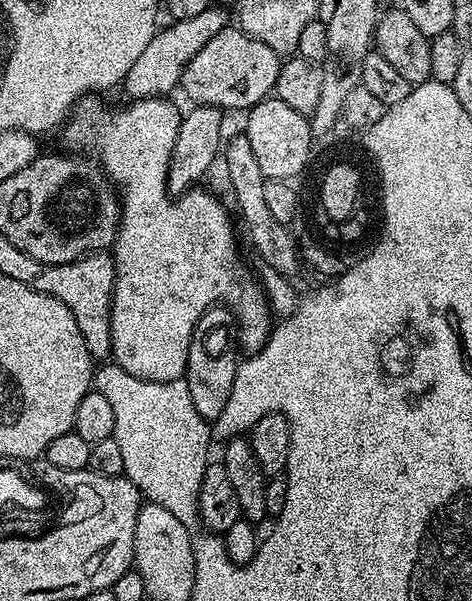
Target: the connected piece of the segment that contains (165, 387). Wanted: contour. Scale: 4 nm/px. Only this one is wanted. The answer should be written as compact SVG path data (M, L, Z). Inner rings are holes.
M104 363L95 370L92 385L95 392L104 395L112 406L116 422L113 438L122 454L123 474L144 495L150 485L190 485L190 497L186 493L154 493L148 499L151 504L172 511L180 523L197 526L200 518L196 496L210 461L211 426L192 406L185 378L142 380L128 375L119 365Z

